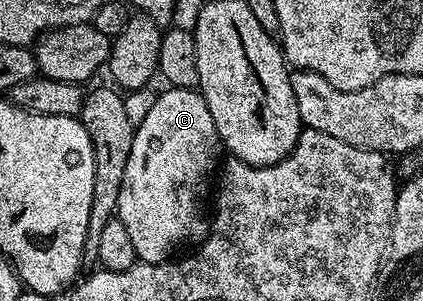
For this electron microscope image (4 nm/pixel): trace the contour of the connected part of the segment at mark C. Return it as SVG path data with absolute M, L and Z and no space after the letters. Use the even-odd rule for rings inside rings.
M167 87L165 91L151 102L142 121L137 121L132 138L132 154L128 154L128 167L124 169L124 186L120 186L116 213L117 219L124 222L139 261L143 264L165 264L186 239L193 242L206 239L208 201L212 196L212 181L220 168L216 122L212 122L212 110L208 110L208 102L204 102L201 92L192 88L172 87Z

